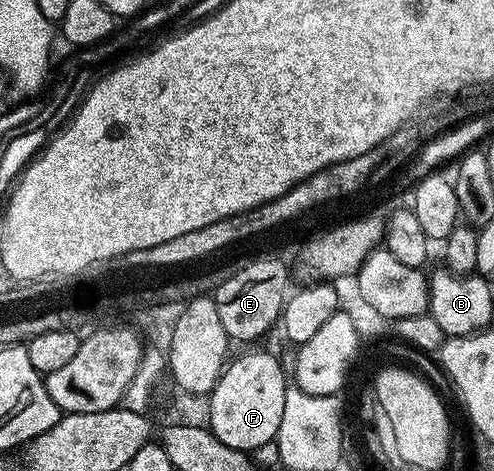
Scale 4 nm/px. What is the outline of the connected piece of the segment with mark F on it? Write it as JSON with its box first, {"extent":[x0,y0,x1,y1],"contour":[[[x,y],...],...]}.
{"extent":[208,351,288,453],"contour":[[[250,351],[227,362],[222,376],[208,396],[210,432],[224,445],[237,451],[253,453],[258,446],[272,442],[280,429],[284,414],[284,397],[288,386],[282,363],[266,351]]]}

